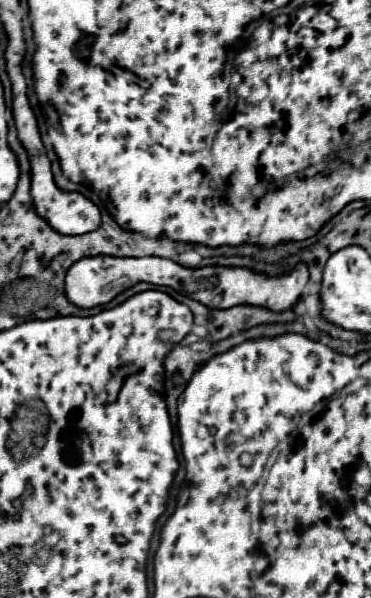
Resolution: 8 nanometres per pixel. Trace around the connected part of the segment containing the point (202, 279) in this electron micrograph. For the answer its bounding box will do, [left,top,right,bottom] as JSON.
[65,257,309,311]

